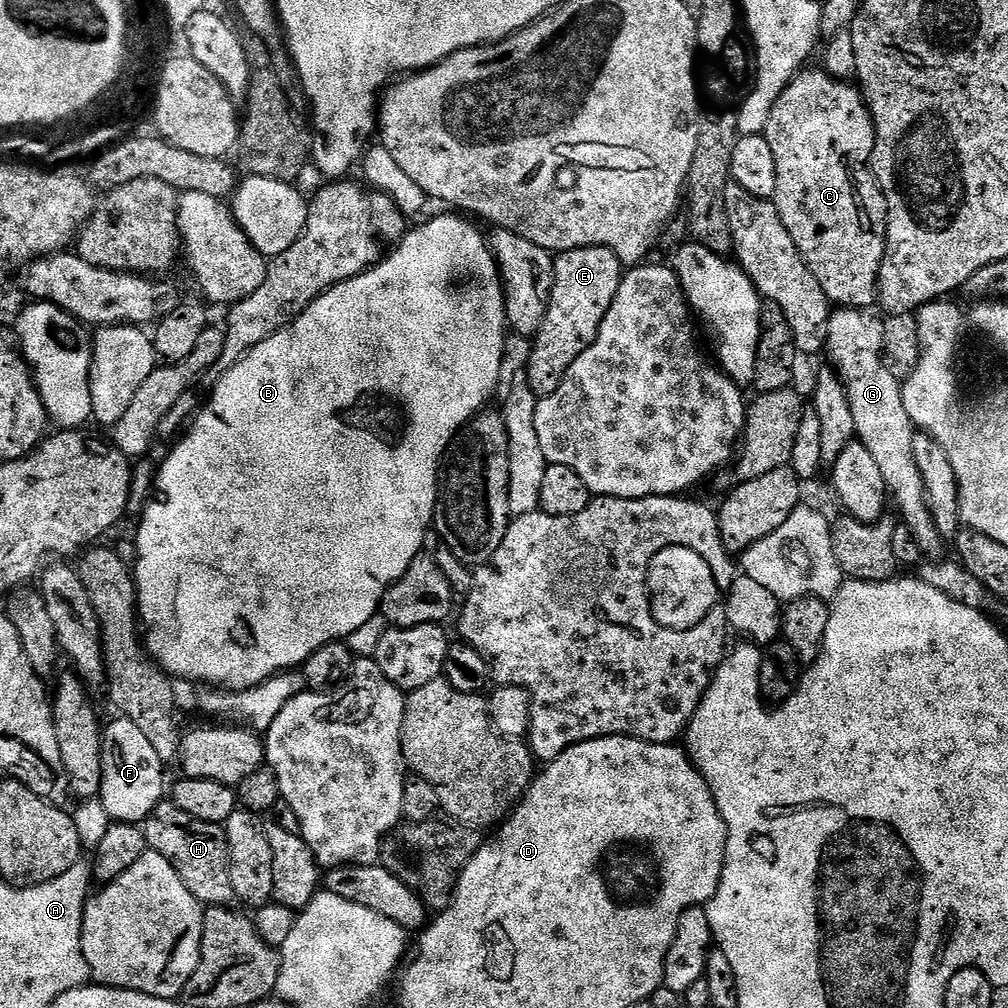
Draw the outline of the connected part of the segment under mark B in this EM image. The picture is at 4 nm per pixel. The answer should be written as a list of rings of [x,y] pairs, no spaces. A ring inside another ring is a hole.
[[[448,214],[448,215],[452,215],[452,216],[436,216],[436,217],[434,217],[434,218],[433,218],[433,220],[428,220],[428,221],[426,221],[426,222],[425,222],[425,224],[420,224],[420,225],[418,225],[418,226],[417,226],[417,228],[416,228],[416,229],[414,229],[414,230],[413,230],[413,232],[412,232],[412,229],[411,229],[411,230],[408,230],[408,231],[405,231],[405,233],[404,233],[404,237],[403,237],[403,238],[401,238],[401,240],[400,240],[400,243],[399,243],[399,244],[397,244],[397,245],[395,245],[395,247],[393,247],[393,248],[392,248],[392,249],[391,249],[391,251],[389,251],[389,252],[388,252],[388,253],[387,253],[387,255],[385,255],[385,257],[384,257],[384,259],[383,259],[383,260],[381,260],[381,261],[380,261],[380,263],[379,263],[379,264],[375,264],[375,266],[373,266],[373,268],[370,268],[370,269],[368,269],[368,271],[366,271],[366,272],[364,272],[364,273],[362,273],[362,275],[361,275],[361,276],[355,276],[355,277],[354,277],[354,278],[350,278],[350,279],[349,279],[349,280],[343,280],[343,282],[342,282],[342,283],[341,283],[341,284],[335,284],[335,285],[334,285],[334,286],[333,286],[333,287],[332,287],[332,288],[330,288],[330,289],[328,289],[328,291],[326,291],[326,292],[323,292],[323,293],[322,293],[322,295],[321,295],[321,296],[319,296],[319,298],[317,298],[317,299],[316,299],[316,301],[314,301],[314,302],[313,302],[313,303],[312,303],[312,304],[311,304],[311,306],[310,306],[310,307],[309,307],[309,308],[308,308],[308,309],[307,309],[307,310],[305,310],[305,311],[304,311],[304,312],[303,312],[303,313],[302,313],[302,314],[301,314],[301,316],[298,316],[298,317],[296,317],[296,319],[295,319],[295,320],[293,320],[293,321],[292,321],[292,323],[290,323],[290,324],[287,324],[287,325],[286,325],[286,326],[285,326],[285,327],[284,327],[284,328],[283,328],[283,329],[282,329],[282,330],[278,330],[278,331],[277,331],[277,332],[275,332],[275,333],[274,333],[274,335],[272,335],[272,336],[271,336],[271,337],[270,337],[270,338],[266,338],[266,339],[265,339],[265,340],[264,340],[264,341],[263,341],[263,342],[262,342],[262,343],[261,343],[261,344],[256,344],[256,345],[255,345],[255,346],[253,346],[253,348],[251,348],[251,350],[250,350],[250,351],[248,351],[248,352],[247,352],[247,354],[246,354],[246,355],[244,355],[244,357],[242,357],[242,358],[241,358],[241,360],[239,360],[239,361],[238,361],[238,363],[236,363],[236,364],[235,364],[235,365],[234,365],[234,367],[232,367],[232,368],[229,368],[229,369],[228,369],[228,371],[227,371],[227,372],[225,372],[225,373],[223,373],[223,375],[221,375],[221,376],[220,376],[220,377],[219,377],[219,379],[220,379],[220,381],[218,381],[218,382],[217,382],[217,384],[216,384],[216,389],[214,389],[214,390],[213,390],[213,392],[212,392],[212,397],[210,397],[210,398],[209,398],[209,400],[208,400],[208,405],[206,405],[206,406],[205,406],[205,408],[204,408],[204,409],[202,409],[202,410],[201,410],[201,412],[200,412],[200,413],[198,413],[198,414],[197,414],[197,416],[196,416],[196,421],[194,421],[194,422],[193,422],[193,424],[192,424],[192,429],[190,429],[190,430],[189,430],[189,432],[188,432],[188,433],[186,433],[186,434],[185,434],[185,436],[184,436],[184,437],[182,437],[182,438],[181,438],[181,440],[180,440],[180,441],[178,441],[178,442],[177,442],[177,444],[176,444],[176,445],[174,445],[174,446],[173,446],[173,448],[172,448],[172,453],[170,453],[170,454],[169,454],[169,456],[168,456],[168,457],[166,457],[166,458],[165,458],[165,460],[164,460],[164,465],[162,465],[162,466],[161,466],[161,468],[158,468],[158,475],[157,475],[157,476],[156,476],[156,477],[155,477],[155,480],[154,480],[154,488],[155,488],[155,491],[157,491],[157,490],[158,490],[158,491],[160,491],[160,493],[158,493],[158,494],[157,494],[157,496],[156,496],[156,500],[152,500],[152,501],[150,501],[150,502],[149,502],[149,504],[148,504],[148,509],[146,509],[146,510],[145,510],[145,512],[144,512],[144,517],[142,517],[142,518],[141,518],[141,520],[140,520],[140,529],[138,529],[138,530],[137,530],[137,532],[136,532],[136,564],[135,564],[135,563],[134,563],[134,575],[135,575],[135,577],[136,577],[136,607],[137,607],[137,609],[138,609],[138,611],[139,611],[139,614],[140,614],[140,618],[141,618],[141,621],[142,621],[142,628],[143,628],[143,631],[144,631],[144,632],[145,632],[145,633],[146,633],[146,647],[147,647],[147,649],[148,649],[148,652],[149,652],[149,654],[150,654],[150,655],[152,655],[152,658],[153,658],[153,660],[155,660],[155,661],[156,661],[156,665],[158,665],[158,666],[159,666],[159,667],[160,667],[160,669],[161,669],[161,670],[162,670],[162,671],[164,671],[164,672],[167,672],[167,673],[168,673],[168,675],[169,675],[169,677],[172,677],[172,678],[175,678],[175,679],[176,679],[176,680],[177,680],[177,681],[179,681],[179,680],[178,680],[178,679],[180,679],[180,680],[193,680],[193,682],[194,682],[194,683],[196,683],[196,684],[206,684],[206,685],[204,685],[204,686],[211,686],[211,687],[212,687],[212,688],[213,688],[213,689],[228,689],[228,690],[230,690],[230,691],[246,691],[246,689],[247,689],[247,688],[250,688],[250,687],[256,687],[256,686],[258,686],[258,685],[259,685],[259,684],[260,684],[260,683],[264,683],[264,682],[266,682],[266,681],[267,681],[267,680],[268,680],[268,679],[270,679],[270,678],[271,678],[271,677],[272,677],[272,676],[277,676],[277,675],[279,675],[279,674],[280,674],[280,673],[282,673],[282,672],[287,672],[287,671],[289,671],[289,670],[296,670],[296,669],[299,669],[299,668],[300,668],[300,667],[301,667],[301,666],[302,666],[302,665],[304,665],[304,664],[305,664],[305,663],[306,663],[306,662],[307,662],[307,661],[308,661],[308,659],[309,659],[309,658],[310,658],[310,654],[314,654],[314,653],[315,653],[315,652],[317,652],[317,650],[319,650],[319,649],[320,649],[320,648],[321,648],[321,647],[322,647],[322,646],[326,646],[326,645],[327,645],[327,644],[334,644],[334,643],[337,643],[337,642],[344,642],[344,641],[347,641],[347,638],[348,638],[348,636],[349,636],[349,635],[350,635],[350,634],[354,634],[354,630],[359,630],[359,628],[360,628],[360,627],[361,627],[361,626],[362,626],[362,625],[364,625],[364,623],[365,623],[365,622],[367,622],[367,620],[369,620],[369,618],[374,618],[374,617],[375,617],[375,616],[377,616],[377,615],[378,615],[378,613],[379,613],[379,610],[380,610],[380,603],[381,603],[381,602],[382,602],[382,598],[383,598],[383,597],[384,597],[384,595],[385,595],[385,594],[386,594],[386,590],[387,590],[387,589],[388,589],[388,588],[389,588],[389,587],[390,587],[390,585],[391,585],[391,584],[393,584],[393,583],[394,583],[394,582],[398,582],[398,578],[402,578],[402,574],[406,574],[406,566],[410,566],[410,562],[414,562],[414,558],[415,558],[415,557],[416,557],[416,556],[419,556],[419,555],[421,555],[421,552],[422,552],[422,549],[423,549],[423,548],[424,548],[424,536],[425,536],[425,535],[426,535],[426,534],[427,534],[427,533],[428,533],[428,532],[429,532],[429,531],[430,531],[430,525],[431,525],[431,524],[432,524],[432,523],[433,523],[433,520],[434,520],[434,517],[435,517],[435,515],[436,515],[436,490],[437,490],[437,487],[438,487],[438,473],[439,473],[439,470],[440,470],[440,466],[441,466],[441,463],[442,463],[442,461],[443,461],[443,458],[444,458],[444,453],[445,453],[445,452],[447,452],[447,450],[448,450],[448,446],[449,446],[449,444],[451,444],[451,443],[452,443],[452,441],[453,441],[453,439],[454,439],[454,437],[455,437],[455,436],[456,436],[456,435],[457,435],[457,433],[459,433],[459,432],[460,432],[460,431],[461,431],[461,429],[463,429],[463,428],[464,428],[464,427],[465,427],[465,425],[467,425],[467,424],[468,424],[468,423],[469,423],[469,421],[471,421],[471,419],[472,419],[472,417],[473,417],[473,416],[475,416],[475,415],[476,415],[476,413],[477,413],[477,412],[479,412],[479,411],[481,411],[481,409],[483,409],[483,408],[484,408],[484,407],[485,407],[485,405],[487,405],[487,404],[484,404],[484,403],[486,403],[486,402],[487,402],[487,400],[488,400],[488,399],[490,399],[490,398],[491,398],[491,396],[492,396],[492,395],[494,395],[494,394],[495,394],[495,392],[496,392],[496,387],[498,387],[498,386],[499,386],[499,384],[500,384],[500,371],[502,371],[502,370],[503,370],[503,368],[504,368],[504,332],[505,332],[505,333],[507,333],[507,332],[508,332],[508,331],[509,331],[509,327],[508,327],[508,315],[507,315],[507,314],[506,314],[506,306],[505,306],[505,305],[504,305],[504,282],[503,282],[503,280],[501,280],[501,279],[500,279],[500,266],[499,266],[499,264],[497,264],[497,263],[496,263],[496,259],[495,259],[495,258],[493,258],[493,257],[492,257],[492,249],[491,249],[491,247],[490,247],[490,244],[489,244],[489,241],[488,241],[488,240],[487,240],[487,239],[486,239],[486,236],[485,236],[485,233],[484,233],[484,236],[483,236],[483,234],[482,234],[482,233],[480,233],[480,232],[479,232],[479,230],[478,230],[478,229],[476,229],[476,228],[475,228],[475,226],[474,226],[474,225],[472,225],[472,224],[471,224],[471,222],[472,222],[472,223],[473,223],[473,221],[472,221],[472,220],[471,220],[471,219],[468,219],[468,218],[465,218],[465,217],[464,217],[464,216],[463,216],[463,215],[460,215],[460,214]]]

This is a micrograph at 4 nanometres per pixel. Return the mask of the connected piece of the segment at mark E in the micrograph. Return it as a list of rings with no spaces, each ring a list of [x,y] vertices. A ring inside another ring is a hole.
[[[609,248],[570,250],[559,253],[555,261],[554,286],[546,318],[531,341],[532,353],[526,365],[530,390],[534,390],[538,398],[554,394],[554,390],[562,386],[566,370],[570,370],[576,359],[586,354],[586,350],[598,338],[602,318],[606,318],[606,310],[610,310],[622,279],[620,260]]]

